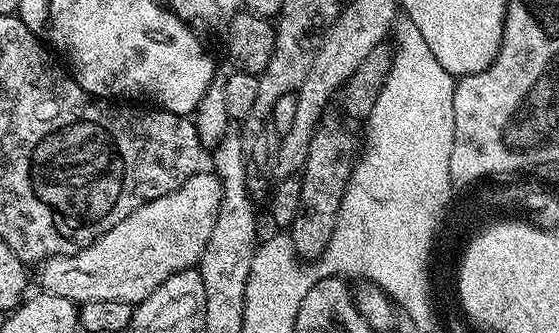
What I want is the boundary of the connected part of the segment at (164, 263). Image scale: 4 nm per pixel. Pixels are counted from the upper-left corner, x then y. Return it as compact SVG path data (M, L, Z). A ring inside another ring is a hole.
M199 170L180 189L140 205L120 225L108 229L84 249L42 260L37 268L39 288L56 297L68 297L75 305L92 301L143 303L170 275L189 271L201 260L208 237L212 237L221 200L218 176Z

